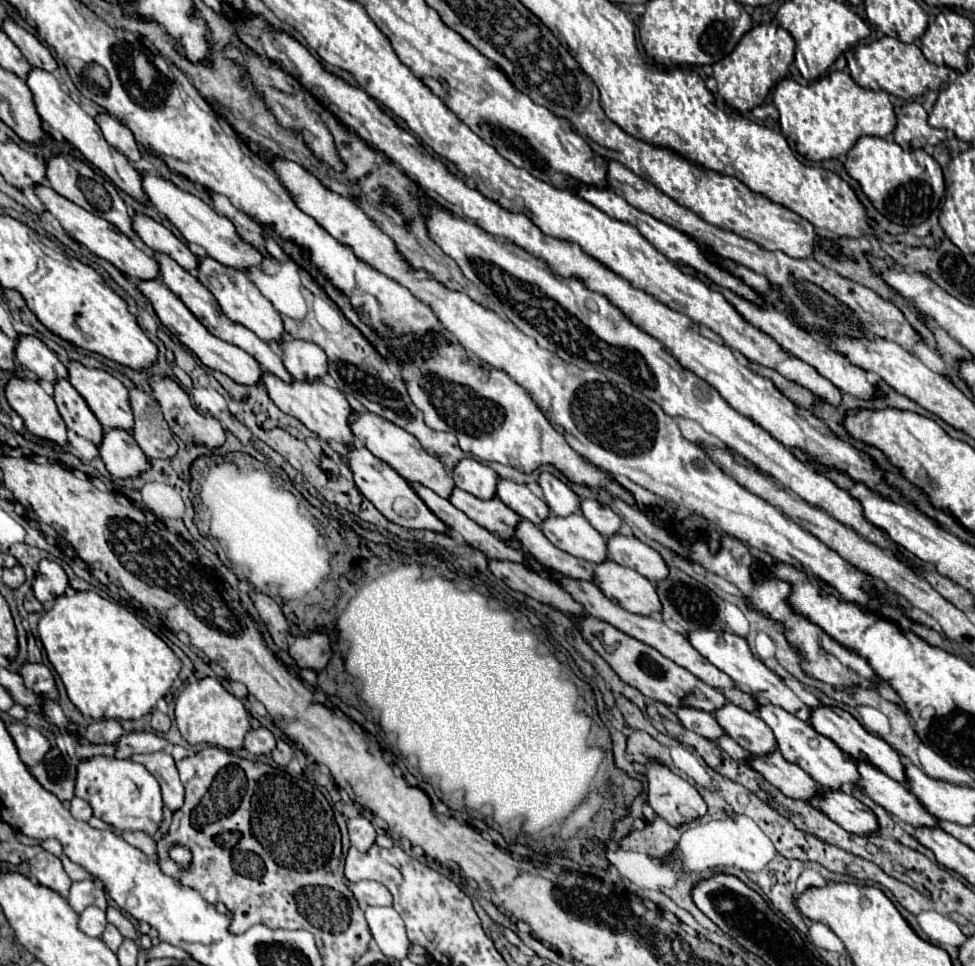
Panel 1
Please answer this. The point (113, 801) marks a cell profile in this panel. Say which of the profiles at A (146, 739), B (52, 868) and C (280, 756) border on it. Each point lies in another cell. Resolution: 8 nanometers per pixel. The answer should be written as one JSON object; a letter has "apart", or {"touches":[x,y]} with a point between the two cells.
{"A":{"touches":[121,758]},"B":"apart","C":"apart"}

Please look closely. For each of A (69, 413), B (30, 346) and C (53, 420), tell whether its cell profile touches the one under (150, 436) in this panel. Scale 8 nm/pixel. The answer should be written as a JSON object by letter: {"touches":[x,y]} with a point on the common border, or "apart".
{"A":"apart","B":"apart","C":"apart"}

